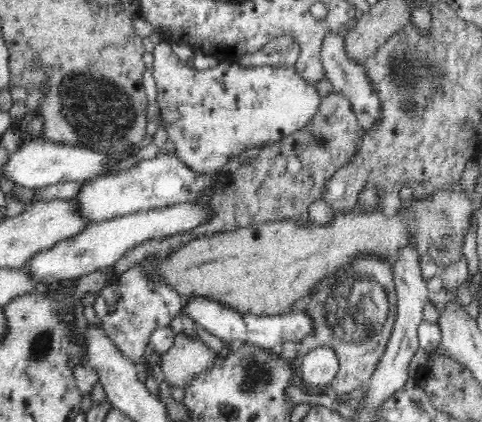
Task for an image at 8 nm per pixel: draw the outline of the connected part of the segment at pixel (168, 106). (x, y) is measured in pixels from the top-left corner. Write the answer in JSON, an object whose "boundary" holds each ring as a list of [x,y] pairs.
{"boundary":[[[160,42],[152,54],[157,103],[170,146],[183,164],[190,166],[195,173],[211,175],[211,172],[219,171],[229,162],[229,154],[237,157],[245,150],[277,143],[303,129],[318,112],[322,102],[318,90],[296,72],[294,65],[245,67],[239,63],[219,63],[215,67],[197,70],[178,59],[170,42]]]}

